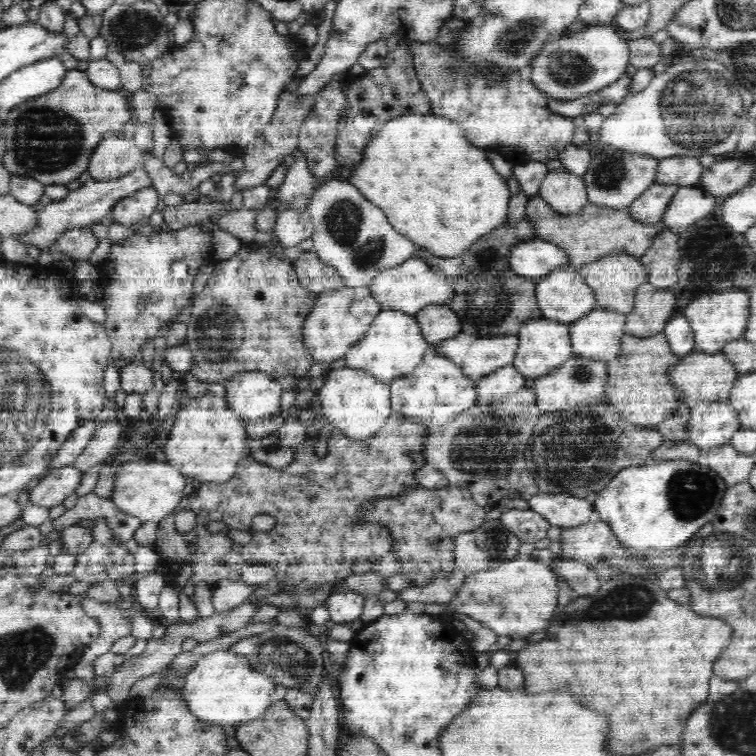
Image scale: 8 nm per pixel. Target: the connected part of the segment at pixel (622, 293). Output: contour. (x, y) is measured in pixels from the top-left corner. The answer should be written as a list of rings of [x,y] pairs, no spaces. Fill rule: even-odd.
[[[626,254],[604,255],[578,268],[585,283],[592,288],[598,308],[615,310],[626,316],[632,312],[636,290],[649,282],[649,271],[640,258]]]

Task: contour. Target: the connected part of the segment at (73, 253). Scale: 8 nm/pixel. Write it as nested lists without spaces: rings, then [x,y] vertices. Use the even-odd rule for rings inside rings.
[[[89,225],[65,230],[56,240],[54,248],[74,261],[87,261],[99,245],[99,240],[93,235],[92,229]]]

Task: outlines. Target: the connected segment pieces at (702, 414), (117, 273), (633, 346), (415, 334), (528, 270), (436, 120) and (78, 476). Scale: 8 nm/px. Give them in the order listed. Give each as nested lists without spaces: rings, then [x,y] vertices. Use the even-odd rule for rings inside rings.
[[[728,400],[702,401],[691,408],[687,441],[701,449],[722,446],[728,443],[740,428],[738,414]]]
[[[191,225],[177,231],[156,231],[156,236],[137,236],[132,233],[130,237],[118,242],[110,248],[106,266],[106,286],[104,286],[103,305],[107,318],[103,323],[108,333],[112,348],[113,365],[120,368],[128,362],[139,360],[140,348],[146,342],[153,342],[161,333],[164,324],[174,323],[178,316],[186,310],[186,306],[193,301],[194,278],[202,264],[211,261],[213,251],[213,235],[210,231],[202,229],[199,225]],[[184,262],[187,264],[187,277],[178,279],[172,276],[172,264]]]
[[[659,332],[648,338],[625,334],[621,338],[620,354],[608,362],[609,378],[606,396],[626,422],[654,427],[666,420],[682,404],[681,390],[676,390],[667,377],[668,370],[681,361],[670,348],[666,335]]]
[[[381,310],[368,332],[348,348],[345,363],[348,367],[367,370],[374,378],[389,383],[410,374],[422,362],[429,345],[415,316],[404,311]]]
[[[530,239],[516,244],[508,256],[508,268],[516,275],[537,279],[570,264],[570,258],[557,244]]]
[[[406,114],[385,122],[381,130],[378,138],[368,144],[366,162],[358,170],[351,170],[348,179],[370,202],[386,210],[390,224],[402,236],[414,238],[416,246],[436,257],[456,257],[473,246],[482,234],[506,223],[512,196],[507,181],[488,160],[484,149],[470,146],[473,143],[469,137],[464,138],[464,127],[458,128],[456,122],[434,114]]]
[[[64,466],[49,470],[42,476],[32,490],[29,490],[29,501],[44,508],[60,506],[74,490],[78,488],[82,480],[83,472],[73,466]]]

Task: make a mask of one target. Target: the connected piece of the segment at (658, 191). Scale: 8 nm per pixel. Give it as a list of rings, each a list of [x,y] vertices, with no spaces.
[[[655,183],[626,210],[633,214],[634,220],[641,220],[642,223],[658,223],[663,219],[679,189],[678,184]]]

